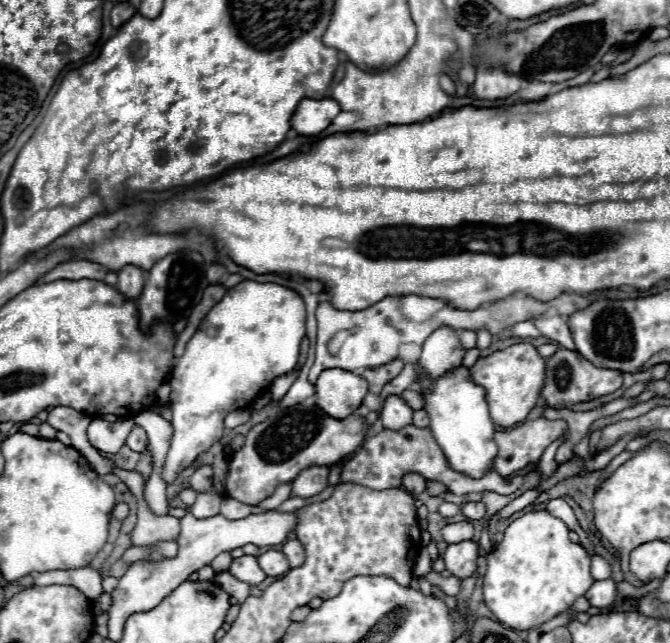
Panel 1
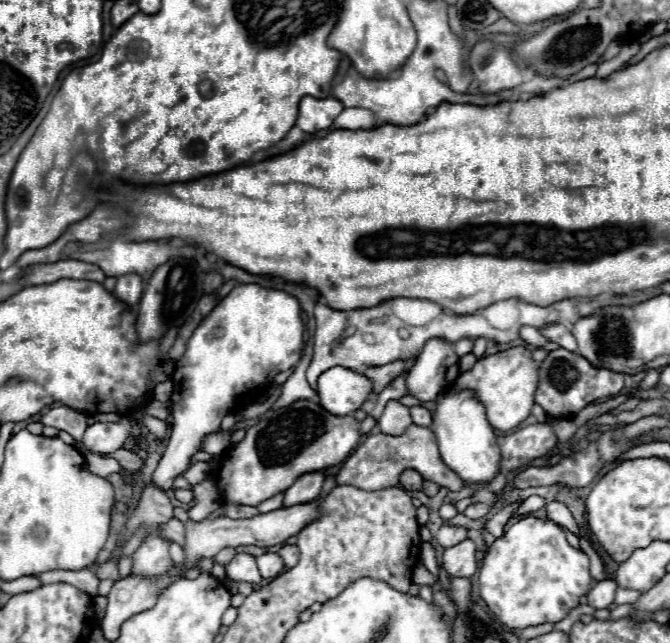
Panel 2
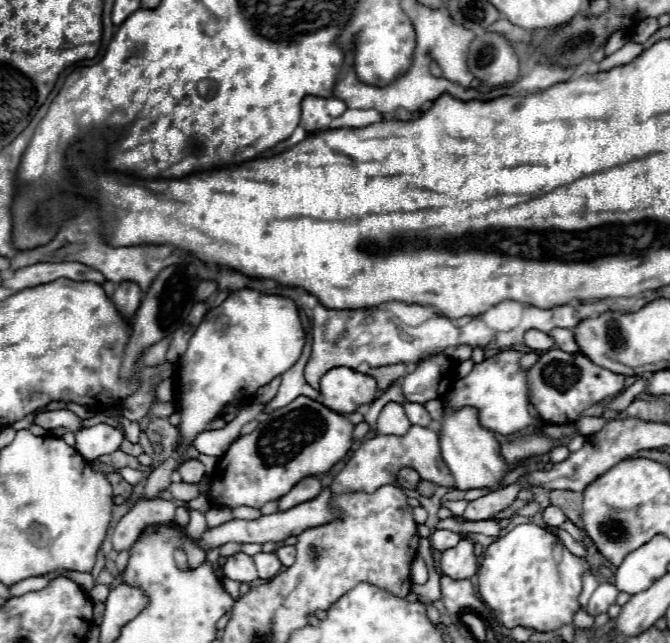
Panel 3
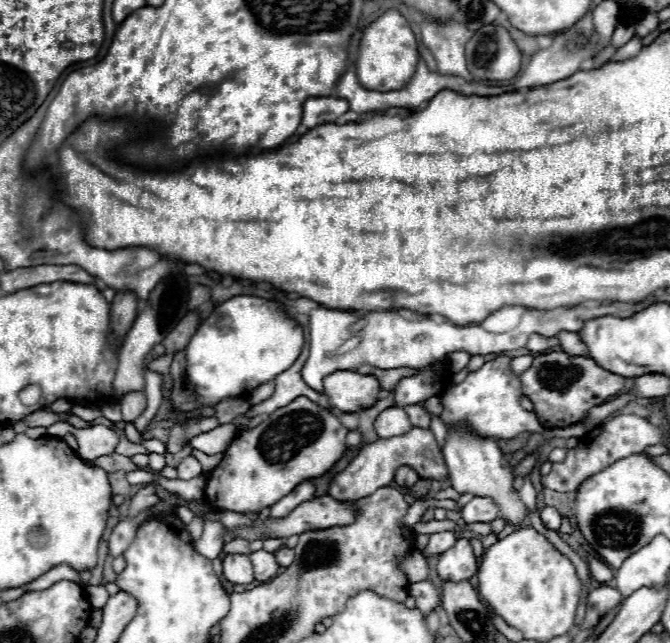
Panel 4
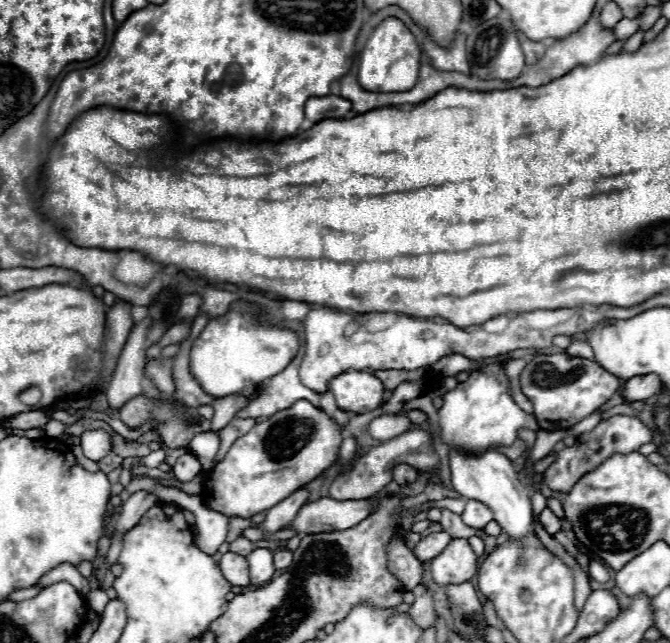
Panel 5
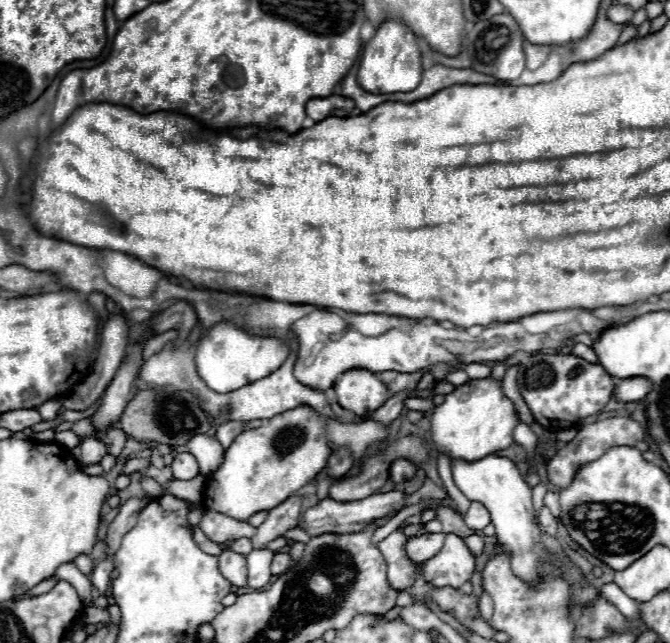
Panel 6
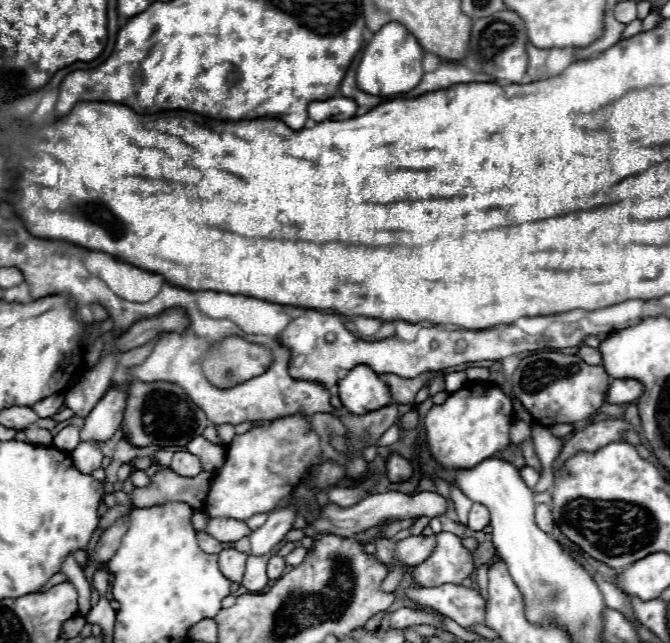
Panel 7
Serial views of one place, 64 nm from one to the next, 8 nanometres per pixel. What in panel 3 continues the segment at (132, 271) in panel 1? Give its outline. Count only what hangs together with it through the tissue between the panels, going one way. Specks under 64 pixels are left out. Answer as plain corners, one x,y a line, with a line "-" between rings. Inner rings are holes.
120,282
114,290
112,300
114,300
114,304
122,316
132,318
134,312
138,310
140,302
142,302
142,290
136,282

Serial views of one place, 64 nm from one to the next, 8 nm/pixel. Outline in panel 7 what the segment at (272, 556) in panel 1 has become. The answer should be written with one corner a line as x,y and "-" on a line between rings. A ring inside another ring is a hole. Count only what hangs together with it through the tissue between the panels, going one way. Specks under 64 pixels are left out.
272,552
264,554
264,556
252,556
252,554
248,554
246,572
244,572
244,580
242,580
244,588
248,588
250,592
260,592
268,584
266,566
268,566
270,558
272,558

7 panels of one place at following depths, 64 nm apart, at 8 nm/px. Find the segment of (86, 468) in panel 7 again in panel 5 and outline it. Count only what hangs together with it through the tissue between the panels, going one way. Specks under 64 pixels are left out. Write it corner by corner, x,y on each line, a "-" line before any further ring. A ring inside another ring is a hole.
86,430
80,434
80,446
86,458
98,462
112,452
112,438
104,430

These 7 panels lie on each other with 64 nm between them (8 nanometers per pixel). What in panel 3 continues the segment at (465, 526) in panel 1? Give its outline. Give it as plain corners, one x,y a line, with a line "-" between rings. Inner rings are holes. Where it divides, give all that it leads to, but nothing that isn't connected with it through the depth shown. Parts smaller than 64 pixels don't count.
436,530
434,534
430,534
432,548
436,548
440,552
442,550
448,550
448,548
454,548
460,540
462,540
462,534
452,532
452,530

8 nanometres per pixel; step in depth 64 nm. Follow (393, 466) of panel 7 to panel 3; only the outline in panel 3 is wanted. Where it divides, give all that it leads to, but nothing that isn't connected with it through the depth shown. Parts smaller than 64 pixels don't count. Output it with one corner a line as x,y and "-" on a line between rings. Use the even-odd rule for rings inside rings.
402,468
400,474
398,474
398,486
408,488
408,490
416,490
416,486
420,484
420,480
422,480
422,478
420,478
418,472
412,470
412,468

